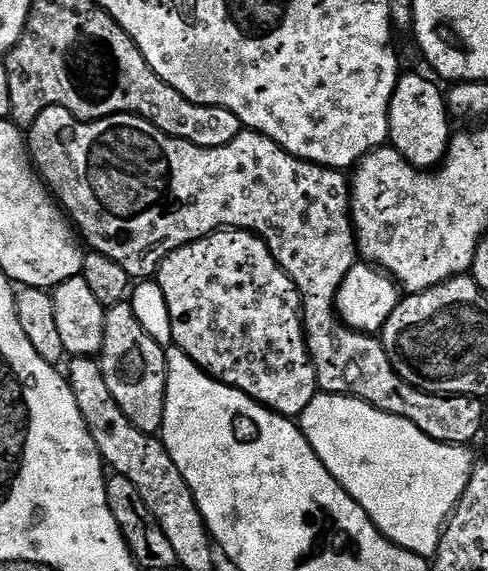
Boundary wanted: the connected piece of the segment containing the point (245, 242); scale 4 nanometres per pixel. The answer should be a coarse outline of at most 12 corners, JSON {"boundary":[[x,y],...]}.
{"boundary":[[258,236],[158,269],[170,340],[279,416],[318,394],[300,295]]}

